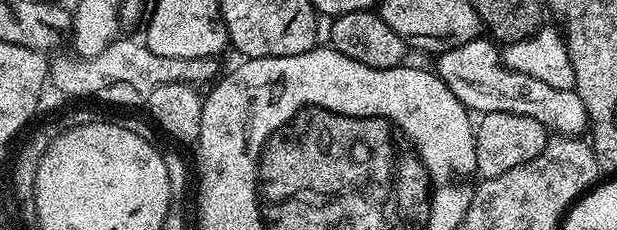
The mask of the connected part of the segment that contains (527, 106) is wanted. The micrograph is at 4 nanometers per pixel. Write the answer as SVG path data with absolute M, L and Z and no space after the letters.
M479 36L468 44L446 50L437 55L436 62L438 77L448 84L450 91L471 112L479 115L512 112L520 116L532 116L532 120L540 120L547 131L558 136L582 136L587 133L586 109L577 90L551 88L544 84L544 80L532 80L532 76L509 70L503 66L499 49L489 37Z

